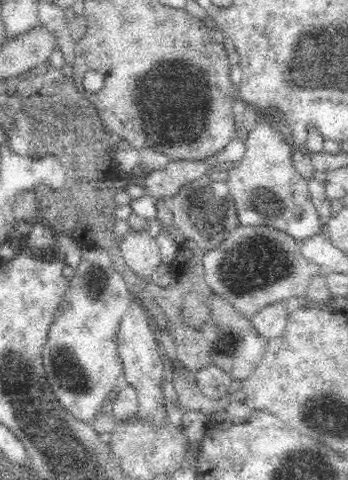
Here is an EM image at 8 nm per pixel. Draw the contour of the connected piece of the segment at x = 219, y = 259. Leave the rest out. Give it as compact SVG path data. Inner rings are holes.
M239 224L231 230L223 242L215 248L208 249L204 256L206 283L248 318L252 318L255 312L263 306L292 302L295 298L304 296L309 281L314 276L323 274L323 270L329 276L330 272L325 266L321 266L319 262L314 262L308 258L307 254L304 254L303 246L298 239L269 225L241 226Z

